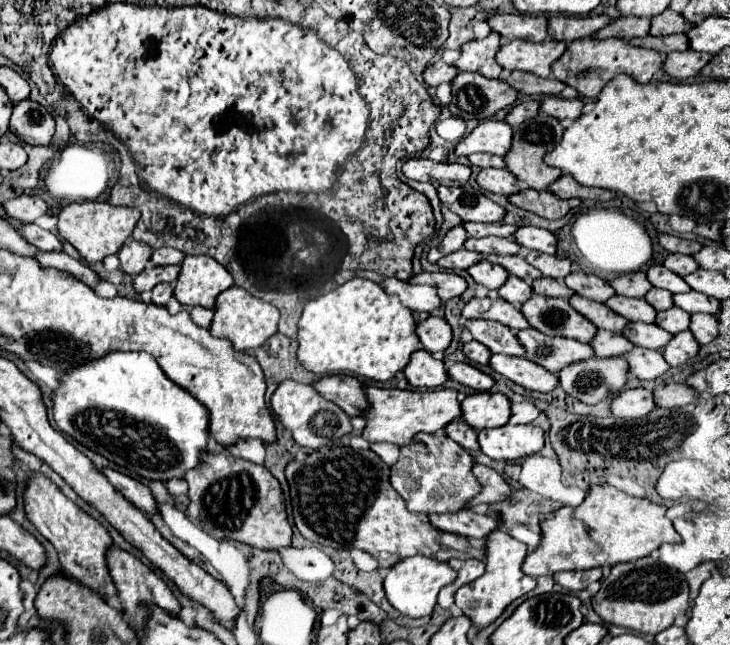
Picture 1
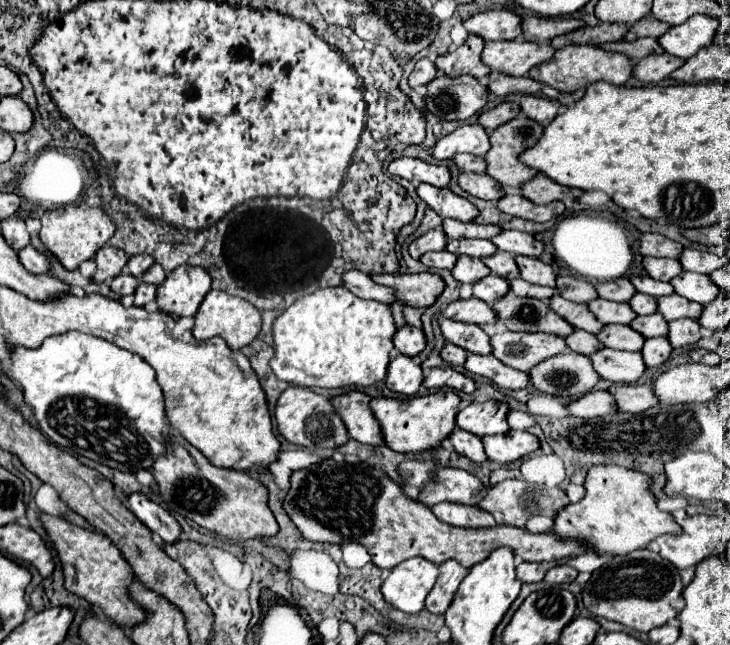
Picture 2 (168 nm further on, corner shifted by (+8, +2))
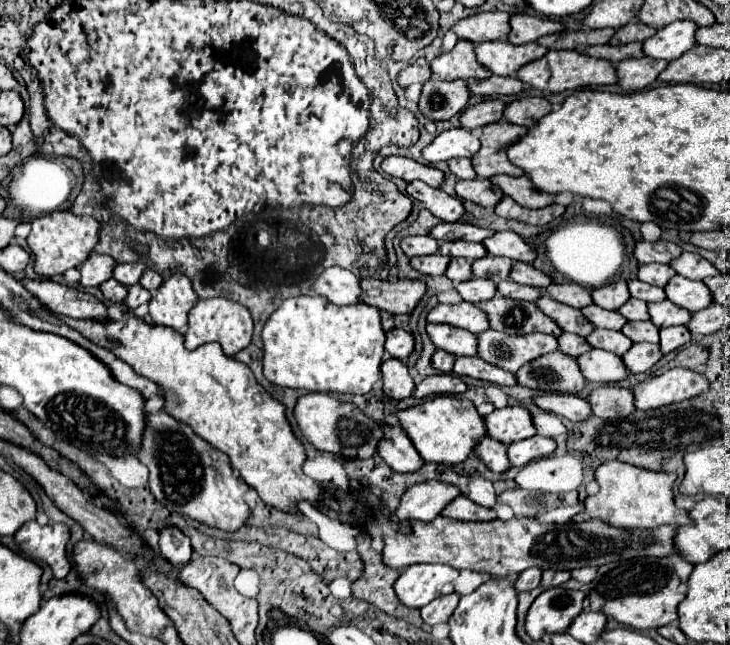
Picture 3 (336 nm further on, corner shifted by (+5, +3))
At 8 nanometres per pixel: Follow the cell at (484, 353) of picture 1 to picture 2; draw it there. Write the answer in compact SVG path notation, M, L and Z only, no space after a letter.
M444 344L442 352L440 352L440 358L446 360L448 364L452 364L452 366L462 366L464 360L466 360L466 352L460 350L460 348L454 346L454 344Z

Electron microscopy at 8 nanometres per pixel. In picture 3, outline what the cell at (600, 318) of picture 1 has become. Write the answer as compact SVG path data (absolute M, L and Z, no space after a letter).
M541 297L541 299L537 301L537 305L539 305L539 309L541 309L545 315L549 315L563 331L577 333L577 335L583 335L583 337L587 337L587 335L593 331L591 321L587 321L587 317L583 317L581 309L575 309L575 307L557 303L557 301L551 299L551 297Z

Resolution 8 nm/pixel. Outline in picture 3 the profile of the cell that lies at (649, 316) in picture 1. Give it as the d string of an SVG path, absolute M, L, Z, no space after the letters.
M591 303L589 307L583 307L581 311L583 311L583 315L585 315L595 327L619 331L619 329L627 323L627 319L625 319L623 315L619 315L619 311L609 311L609 309L603 309L603 307L595 305L595 303Z

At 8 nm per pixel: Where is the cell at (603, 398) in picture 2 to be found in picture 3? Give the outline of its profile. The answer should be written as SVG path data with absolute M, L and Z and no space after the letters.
M545 393L545 395L537 395L533 397L535 403L549 411L549 413L555 413L559 417L565 417L573 423L577 421L583 421L587 417L593 415L591 411L591 403L579 395L569 395L569 393Z

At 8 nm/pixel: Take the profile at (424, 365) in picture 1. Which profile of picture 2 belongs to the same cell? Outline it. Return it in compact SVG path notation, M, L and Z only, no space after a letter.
M398 354L390 360L388 374L386 374L388 390L404 394L404 396L414 396L418 388L422 386L422 382L424 382L422 368L414 358Z

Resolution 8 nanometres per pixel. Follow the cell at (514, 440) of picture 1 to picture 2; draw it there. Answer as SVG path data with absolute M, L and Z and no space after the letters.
M512 430L504 436L484 436L484 448L490 460L494 462L516 462L534 450L540 448L540 442L534 434L524 430Z

